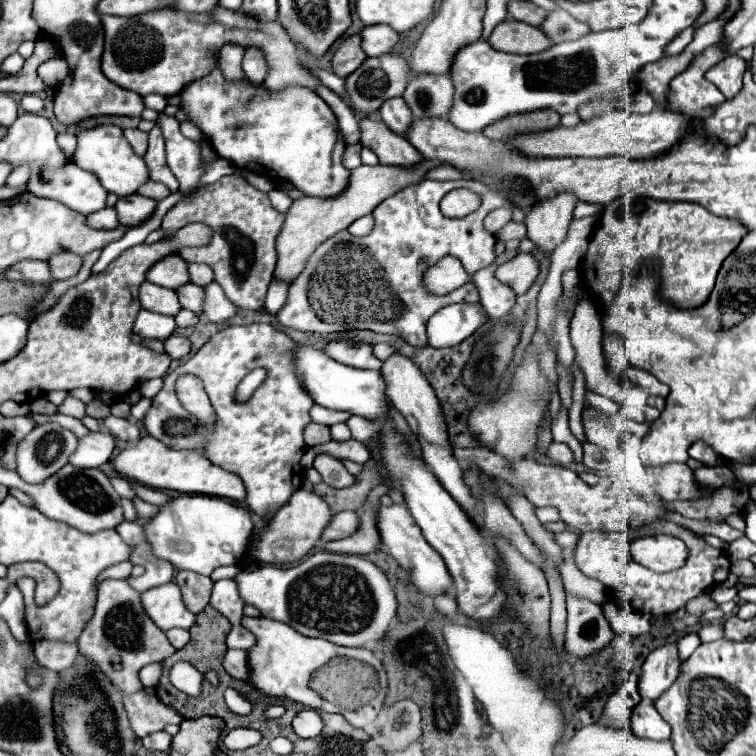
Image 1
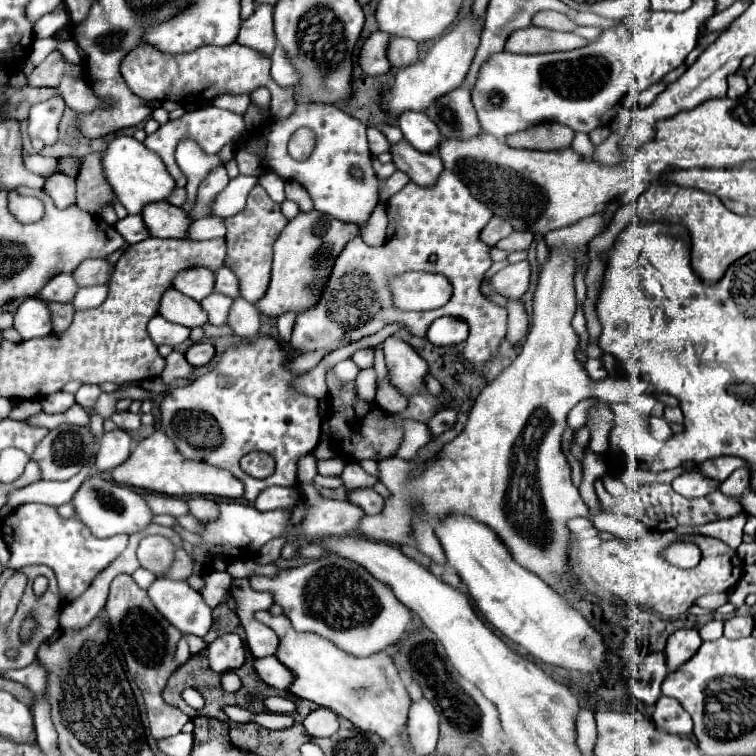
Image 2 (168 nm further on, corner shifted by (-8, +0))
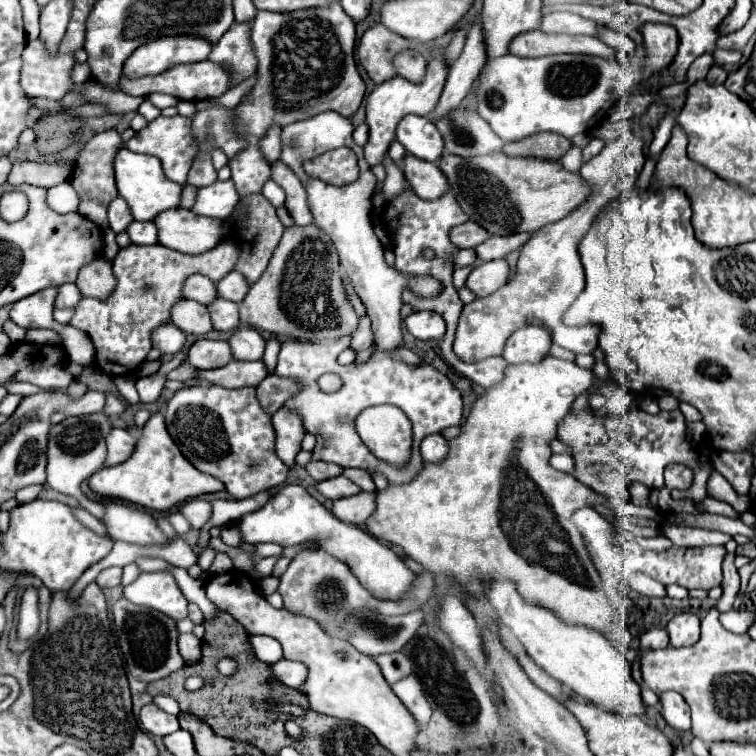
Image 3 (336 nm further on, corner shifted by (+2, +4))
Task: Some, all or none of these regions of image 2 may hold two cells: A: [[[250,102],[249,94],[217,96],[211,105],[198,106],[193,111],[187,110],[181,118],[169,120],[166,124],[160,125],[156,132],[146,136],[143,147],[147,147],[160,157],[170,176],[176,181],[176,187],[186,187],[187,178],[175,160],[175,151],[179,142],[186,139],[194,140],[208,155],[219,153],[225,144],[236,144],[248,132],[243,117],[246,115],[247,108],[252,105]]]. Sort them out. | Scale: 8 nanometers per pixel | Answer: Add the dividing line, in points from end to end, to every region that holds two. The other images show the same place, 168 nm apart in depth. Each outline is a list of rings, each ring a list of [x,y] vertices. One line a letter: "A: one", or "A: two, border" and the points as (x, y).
A: two, border (211, 105), (228, 109), (243, 116)

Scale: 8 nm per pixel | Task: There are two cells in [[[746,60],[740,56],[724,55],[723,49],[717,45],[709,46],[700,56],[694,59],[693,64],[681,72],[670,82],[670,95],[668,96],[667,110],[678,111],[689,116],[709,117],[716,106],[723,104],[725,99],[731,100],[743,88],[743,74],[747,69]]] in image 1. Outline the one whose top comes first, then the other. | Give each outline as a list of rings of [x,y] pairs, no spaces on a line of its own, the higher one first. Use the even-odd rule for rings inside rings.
[[[717,45],[709,46],[693,64],[670,82],[667,110],[678,111],[689,116],[709,117],[716,106],[725,101],[724,94],[704,77],[708,69],[723,60],[723,49]]]
[[[736,54],[725,55],[720,63],[704,73],[704,77],[724,94],[725,99],[731,100],[743,88],[742,76],[747,69],[746,62]]]

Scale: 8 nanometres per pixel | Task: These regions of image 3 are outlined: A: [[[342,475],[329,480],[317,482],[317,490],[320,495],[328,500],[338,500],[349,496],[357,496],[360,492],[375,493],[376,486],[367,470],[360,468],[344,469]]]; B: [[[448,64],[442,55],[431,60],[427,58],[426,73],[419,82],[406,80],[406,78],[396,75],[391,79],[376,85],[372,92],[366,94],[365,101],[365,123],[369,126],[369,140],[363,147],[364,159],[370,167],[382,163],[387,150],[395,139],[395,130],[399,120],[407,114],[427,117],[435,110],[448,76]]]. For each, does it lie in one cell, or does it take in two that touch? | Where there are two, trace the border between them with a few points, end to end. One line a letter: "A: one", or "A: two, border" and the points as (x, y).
A: two, border (342, 475), (351, 479), (362, 490)
B: one

